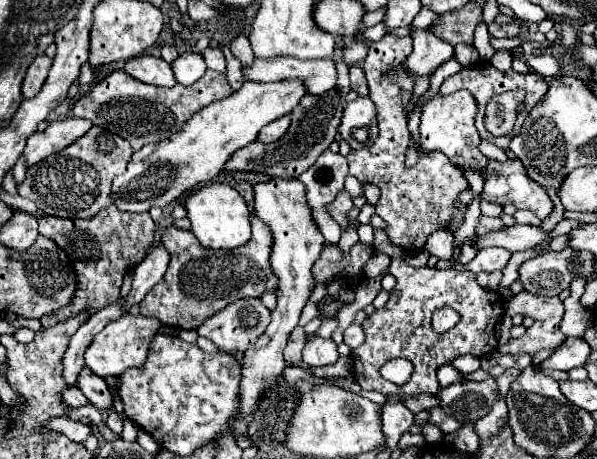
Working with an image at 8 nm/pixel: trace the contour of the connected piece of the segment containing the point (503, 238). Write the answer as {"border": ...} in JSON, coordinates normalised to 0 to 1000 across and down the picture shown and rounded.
{"border":[[[861,486],[858,495],[844,495],[844,499],[834,499],[834,503],[817,503],[807,516],[797,512],[784,529],[794,534],[797,542],[844,538],[854,551],[864,551],[864,547],[878,547],[878,542],[888,542],[888,538],[908,529],[915,516],[918,516],[918,508],[905,503],[901,495]]]}

